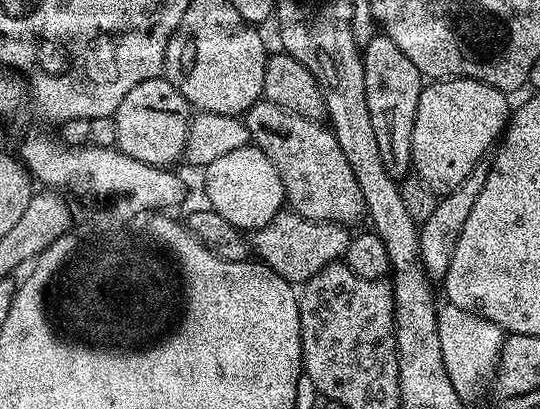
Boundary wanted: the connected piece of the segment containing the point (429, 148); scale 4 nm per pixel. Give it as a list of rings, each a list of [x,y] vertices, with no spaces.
[[[469,77],[436,79],[425,84],[420,91],[412,132],[415,176],[421,177],[438,195],[454,191],[501,140],[510,120],[508,101],[509,94]]]

